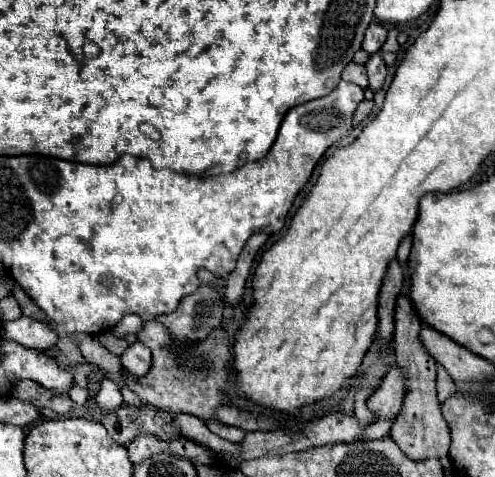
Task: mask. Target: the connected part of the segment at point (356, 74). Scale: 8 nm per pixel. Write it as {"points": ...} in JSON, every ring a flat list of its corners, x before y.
{"points":[[349,63,345,69,343,69,343,79,345,81,351,81,363,89,367,89,367,71,365,71,365,65,359,65,359,63]]}

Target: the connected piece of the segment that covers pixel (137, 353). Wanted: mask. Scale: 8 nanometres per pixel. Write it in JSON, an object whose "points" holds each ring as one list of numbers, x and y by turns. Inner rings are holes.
{"points":[[133,343,121,355,121,365,133,375,145,375,151,367,151,351,143,343]]}

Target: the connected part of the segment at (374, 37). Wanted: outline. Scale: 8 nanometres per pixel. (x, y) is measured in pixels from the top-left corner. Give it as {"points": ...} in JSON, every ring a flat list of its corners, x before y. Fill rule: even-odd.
{"points":[[371,21,371,25,367,27,365,31,365,39,363,39,363,49,373,55,377,51,381,51,381,45,385,43,385,37,387,37,387,27,379,21]]}

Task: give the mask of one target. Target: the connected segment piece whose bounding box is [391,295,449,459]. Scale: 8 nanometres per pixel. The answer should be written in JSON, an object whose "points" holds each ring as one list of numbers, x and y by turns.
{"points":[[399,295,395,303,395,333,393,333,393,351,395,351,395,363,403,371,405,379,405,401,399,411,399,415,393,421,391,437,397,441,397,445,407,451,411,459,427,459,427,457,445,457,449,451,449,429,447,423,441,417,441,407,437,403,437,391,435,391,435,375,437,375,437,363,435,359,423,349,419,341,419,329,421,321,411,305,411,299,405,295]]}

